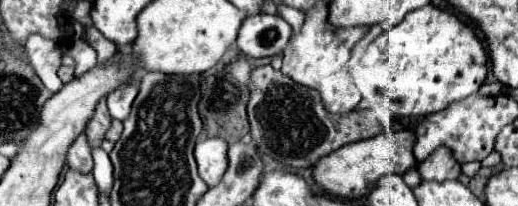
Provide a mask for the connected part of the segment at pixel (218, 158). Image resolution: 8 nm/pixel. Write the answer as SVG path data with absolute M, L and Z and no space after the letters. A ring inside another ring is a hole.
M211 137L211 139L205 139L205 141L199 141L195 145L195 159L197 159L197 165L199 165L199 177L209 185L209 187L215 187L229 161L227 161L227 143L219 137Z

